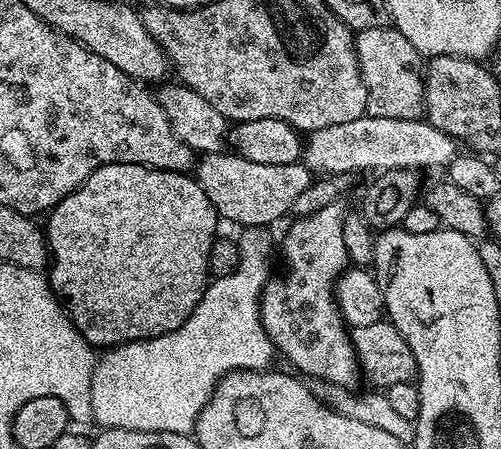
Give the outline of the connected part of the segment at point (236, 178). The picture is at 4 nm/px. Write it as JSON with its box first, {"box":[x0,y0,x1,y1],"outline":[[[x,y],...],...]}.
{"box":[195,153,311,228],"outline":[[[205,153],[196,160],[195,178],[207,193],[207,201],[217,210],[222,220],[238,223],[238,228],[264,227],[292,212],[295,197],[307,189],[311,172],[304,162],[287,165],[259,165],[259,161],[247,161],[236,153]]]}

